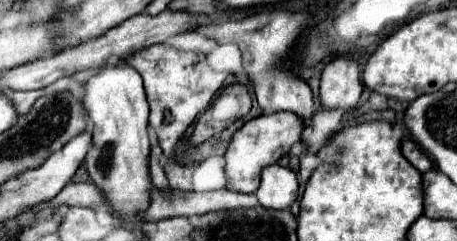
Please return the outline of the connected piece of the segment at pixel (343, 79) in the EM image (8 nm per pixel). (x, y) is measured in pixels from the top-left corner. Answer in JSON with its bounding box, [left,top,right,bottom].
[320,55,362,109]

